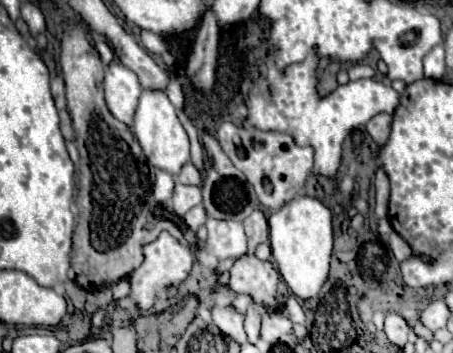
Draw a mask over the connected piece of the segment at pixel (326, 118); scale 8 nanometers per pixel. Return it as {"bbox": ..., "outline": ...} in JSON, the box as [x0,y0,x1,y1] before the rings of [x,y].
{"bbox":[237,19,399,177],"outline":[[[257,19],[241,21],[245,27],[243,39],[237,41],[237,53],[253,59],[247,59],[243,69],[245,83],[251,79],[251,93],[245,99],[247,117],[243,119],[245,127],[255,127],[261,131],[279,131],[293,137],[299,147],[313,147],[313,173],[323,177],[335,177],[341,163],[341,145],[347,133],[355,127],[365,125],[373,115],[385,111],[393,113],[399,101],[399,93],[393,87],[383,85],[381,81],[349,81],[339,85],[327,97],[319,97],[317,93],[317,69],[319,69],[319,53],[317,47],[301,63],[293,63],[283,71],[277,69],[275,59],[271,55],[269,45],[265,43],[265,33]]]}

